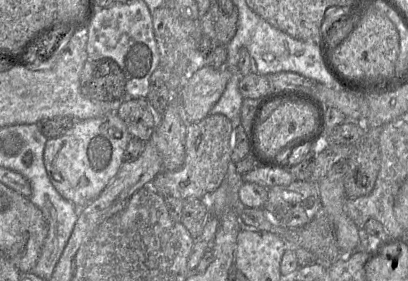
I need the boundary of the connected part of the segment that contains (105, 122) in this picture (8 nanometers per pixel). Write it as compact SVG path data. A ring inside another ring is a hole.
M117 111L76 122L65 135L47 139L43 159L50 182L64 199L79 208L85 207L115 177L131 138Z

